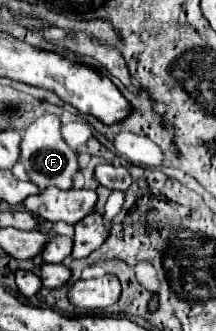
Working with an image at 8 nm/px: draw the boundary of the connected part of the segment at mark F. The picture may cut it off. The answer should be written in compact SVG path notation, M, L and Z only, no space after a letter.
M48 113L38 117L24 133L22 133L22 153L20 153L20 163L26 167L30 181L36 183L40 189L48 187L58 187L58 189L72 189L74 187L74 175L80 171L78 165L78 153L68 147L64 141L62 133L62 123L56 115Z

